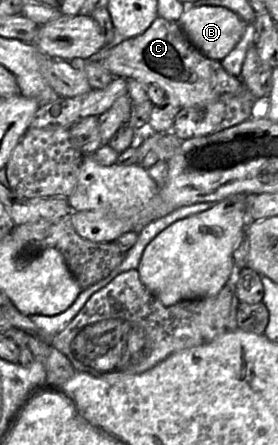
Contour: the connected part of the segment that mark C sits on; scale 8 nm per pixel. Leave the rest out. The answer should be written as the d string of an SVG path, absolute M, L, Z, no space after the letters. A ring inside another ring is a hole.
M157 17L144 33L124 39L117 44L110 44L90 59L98 59L113 78L136 79L146 85L158 84L164 90L165 98L181 108L208 102L222 94L236 93L244 88L240 78L228 73L220 61L208 58L192 45L179 22L161 17Z

